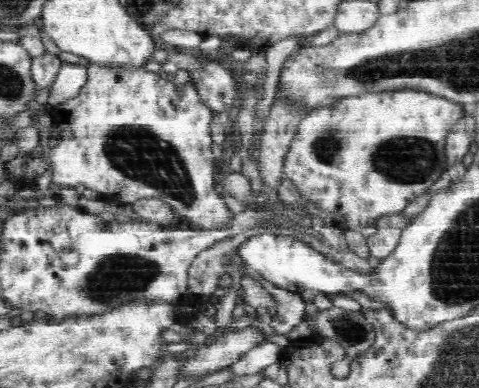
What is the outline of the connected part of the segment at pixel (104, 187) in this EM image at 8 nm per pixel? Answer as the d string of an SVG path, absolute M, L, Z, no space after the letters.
M130 64L88 65L86 84L79 93L58 106L64 120L60 142L53 147L42 146L38 152L50 159L51 182L60 188L72 189L78 184L98 191L102 198L111 197L132 203L140 197L158 199L172 207L177 217L190 219L202 230L231 229L236 214L228 209L214 174L214 153L211 150L210 123L212 110L194 82L176 86L166 80L163 72L151 72L144 66Z

